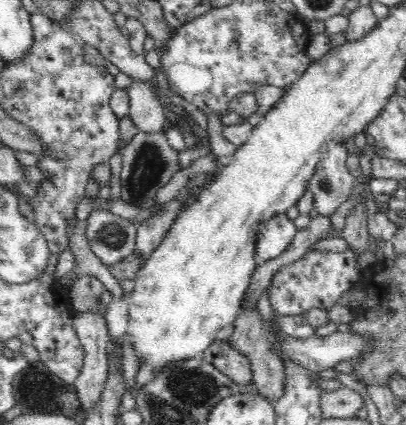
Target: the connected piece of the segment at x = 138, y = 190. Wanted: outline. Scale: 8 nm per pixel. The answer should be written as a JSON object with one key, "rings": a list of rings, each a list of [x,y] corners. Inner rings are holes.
{"rings":[[[139,131],[131,140],[130,143],[122,150],[122,171],[118,176],[118,187],[122,189],[121,200],[127,204],[140,207],[140,204],[155,197],[155,194],[165,186],[175,176],[175,172],[179,172],[179,151],[173,149],[167,138],[165,131],[154,133]]]}

